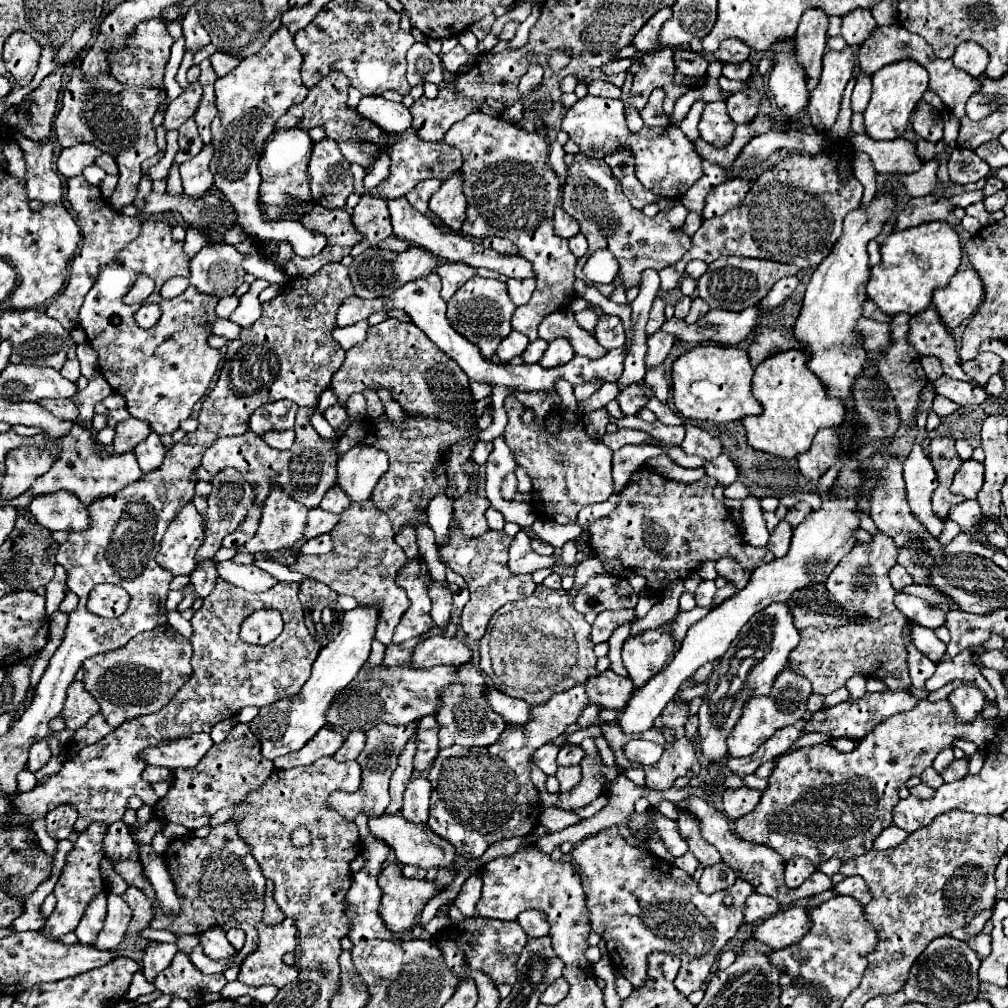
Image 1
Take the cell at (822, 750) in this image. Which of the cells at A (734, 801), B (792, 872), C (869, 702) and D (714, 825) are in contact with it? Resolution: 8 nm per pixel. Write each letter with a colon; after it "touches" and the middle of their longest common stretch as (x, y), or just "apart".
A: touches (751, 811)
B: touches (803, 856)
C: touches (887, 718)
D: touches (756, 843)

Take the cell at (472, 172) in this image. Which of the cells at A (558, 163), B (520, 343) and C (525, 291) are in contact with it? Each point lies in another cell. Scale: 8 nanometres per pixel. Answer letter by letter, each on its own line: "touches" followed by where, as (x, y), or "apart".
A: touches (551, 166)
B: touches (523, 334)
C: touches (531, 294)

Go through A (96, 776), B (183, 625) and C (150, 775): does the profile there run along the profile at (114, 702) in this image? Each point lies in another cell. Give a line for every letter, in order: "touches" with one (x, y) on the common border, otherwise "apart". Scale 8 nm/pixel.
A: touches (175, 693)
B: touches (178, 632)
C: apart

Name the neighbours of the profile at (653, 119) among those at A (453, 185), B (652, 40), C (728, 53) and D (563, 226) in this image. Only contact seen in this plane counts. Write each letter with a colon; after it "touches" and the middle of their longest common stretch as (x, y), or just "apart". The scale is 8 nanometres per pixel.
A: apart
B: apart
C: apart
D: apart

